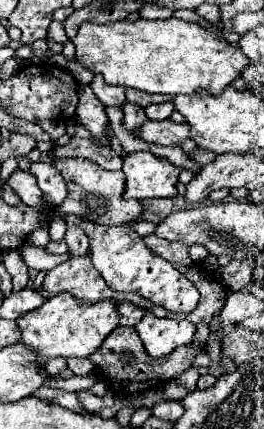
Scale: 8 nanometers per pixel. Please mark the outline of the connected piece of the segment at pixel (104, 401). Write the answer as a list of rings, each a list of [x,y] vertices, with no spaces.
[[[87,390],[77,391],[76,395],[84,407],[92,413],[98,412],[106,407],[112,407],[117,399],[117,395],[114,393],[99,397],[89,393]]]

